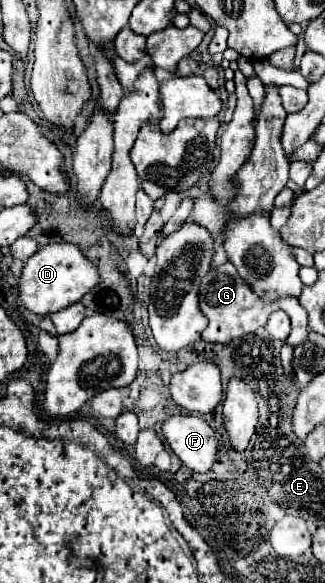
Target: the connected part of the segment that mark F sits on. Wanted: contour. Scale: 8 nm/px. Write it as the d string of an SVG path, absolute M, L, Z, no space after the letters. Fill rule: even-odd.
M169 416L163 426L163 436L179 460L195 470L207 472L217 462L217 438L215 430L199 416Z

